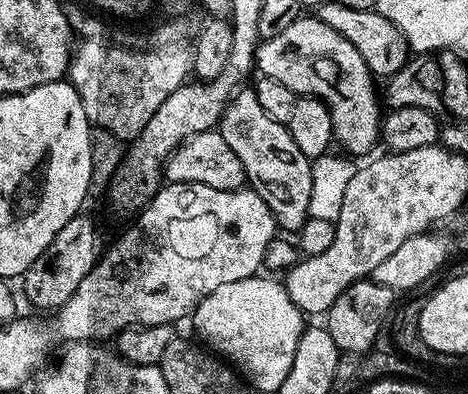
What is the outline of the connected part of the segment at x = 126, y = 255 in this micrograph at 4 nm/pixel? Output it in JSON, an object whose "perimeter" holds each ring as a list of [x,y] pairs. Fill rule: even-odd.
{"perimeter":[[[167,183],[160,186],[159,191],[147,202],[146,207],[134,216],[133,222],[135,224],[112,247],[110,244],[99,256],[99,264],[91,270],[89,277],[85,277],[85,281],[81,281],[81,285],[77,285],[77,293],[73,293],[73,297],[69,297],[69,301],[65,301],[65,305],[58,308],[57,316],[59,315],[59,323],[63,326],[64,340],[103,341],[106,340],[103,339],[106,335],[114,337],[127,327],[178,324],[178,319],[183,319],[186,315],[188,318],[194,312],[196,305],[205,297],[209,297],[209,293],[213,293],[213,289],[221,289],[221,285],[229,285],[229,281],[252,278],[258,272],[255,270],[263,267],[265,249],[269,245],[269,241],[276,238],[277,235],[275,218],[273,213],[269,213],[269,205],[265,205],[265,201],[261,201],[261,197],[257,197],[255,191],[250,189],[222,191],[221,189],[209,189],[209,185],[200,183]]]}

